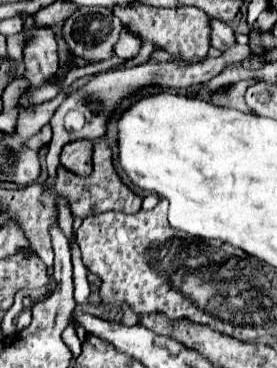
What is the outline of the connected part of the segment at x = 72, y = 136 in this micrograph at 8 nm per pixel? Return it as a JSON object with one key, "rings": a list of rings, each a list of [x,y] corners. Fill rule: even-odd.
{"rings":[[[232,45],[228,51],[224,51],[222,57],[218,59],[204,59],[204,61],[198,61],[198,63],[160,63],[160,61],[148,61],[148,63],[142,63],[142,65],[136,65],[136,67],[124,67],[124,69],[114,69],[114,71],[106,71],[106,73],[100,73],[98,77],[92,77],[86,85],[82,85],[80,89],[68,93],[68,97],[64,99],[64,103],[56,109],[50,125],[52,125],[52,141],[48,145],[48,155],[46,155],[46,167],[48,167],[48,179],[46,179],[46,189],[52,189],[54,181],[56,181],[56,169],[58,169],[58,157],[60,157],[60,151],[66,143],[70,141],[78,141],[78,139],[98,139],[102,135],[106,135],[106,125],[112,117],[112,113],[118,109],[118,105],[142,91],[142,89],[180,89],[180,87],[190,87],[190,85],[198,85],[198,83],[206,83],[210,81],[212,77],[216,77],[226,65],[230,63],[240,63],[244,61],[246,57],[250,57],[250,47],[248,45]],[[68,111],[82,111],[84,117],[86,117],[86,123],[80,131],[68,131],[64,127],[64,117],[68,115]]]}

